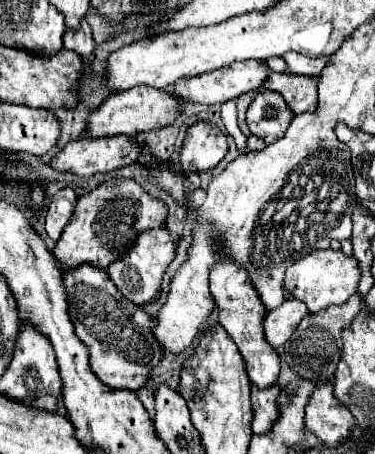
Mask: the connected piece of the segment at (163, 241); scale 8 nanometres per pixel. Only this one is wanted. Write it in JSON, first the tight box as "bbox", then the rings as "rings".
{"bbox":[106,229,176,305],"rings":[[[150,229],[150,231],[140,233],[138,239],[134,241],[132,249],[126,255],[122,255],[118,261],[110,263],[110,267],[106,271],[108,271],[110,279],[114,281],[114,285],[120,289],[120,293],[128,301],[132,301],[134,305],[144,305],[158,295],[164,269],[174,259],[174,251],[176,251],[176,245],[174,245],[174,239],[170,237],[168,229]]]}

